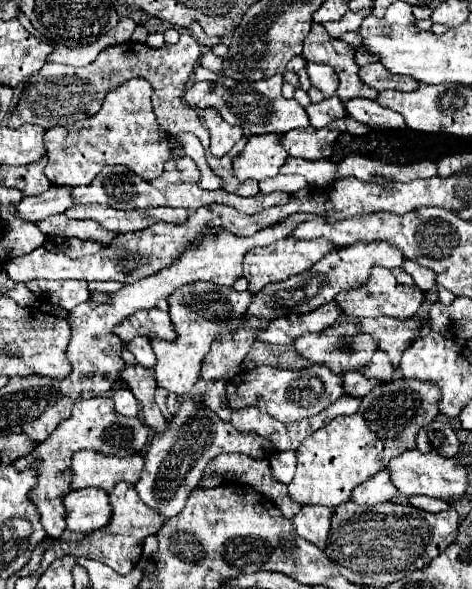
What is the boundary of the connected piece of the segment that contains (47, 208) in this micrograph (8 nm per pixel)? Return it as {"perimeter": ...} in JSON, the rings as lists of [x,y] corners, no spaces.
{"perimeter":[[[51,186],[43,194],[23,198],[17,208],[17,214],[21,214],[21,218],[25,218],[29,222],[39,222],[41,218],[47,218],[53,214],[63,214],[71,206],[75,206],[71,188],[69,186]]]}

